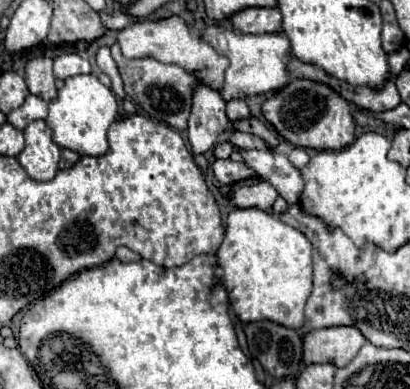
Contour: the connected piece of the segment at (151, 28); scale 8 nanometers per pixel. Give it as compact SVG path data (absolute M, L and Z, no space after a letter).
M169 17L163 21L139 19L137 23L121 29L117 33L117 41L127 59L151 57L161 63L175 63L175 65L181 65L185 71L193 73L201 83L205 83L213 89L221 89L223 71L227 69L229 61L225 57L221 57L209 43L201 41L201 37L191 37L189 25L179 17Z

